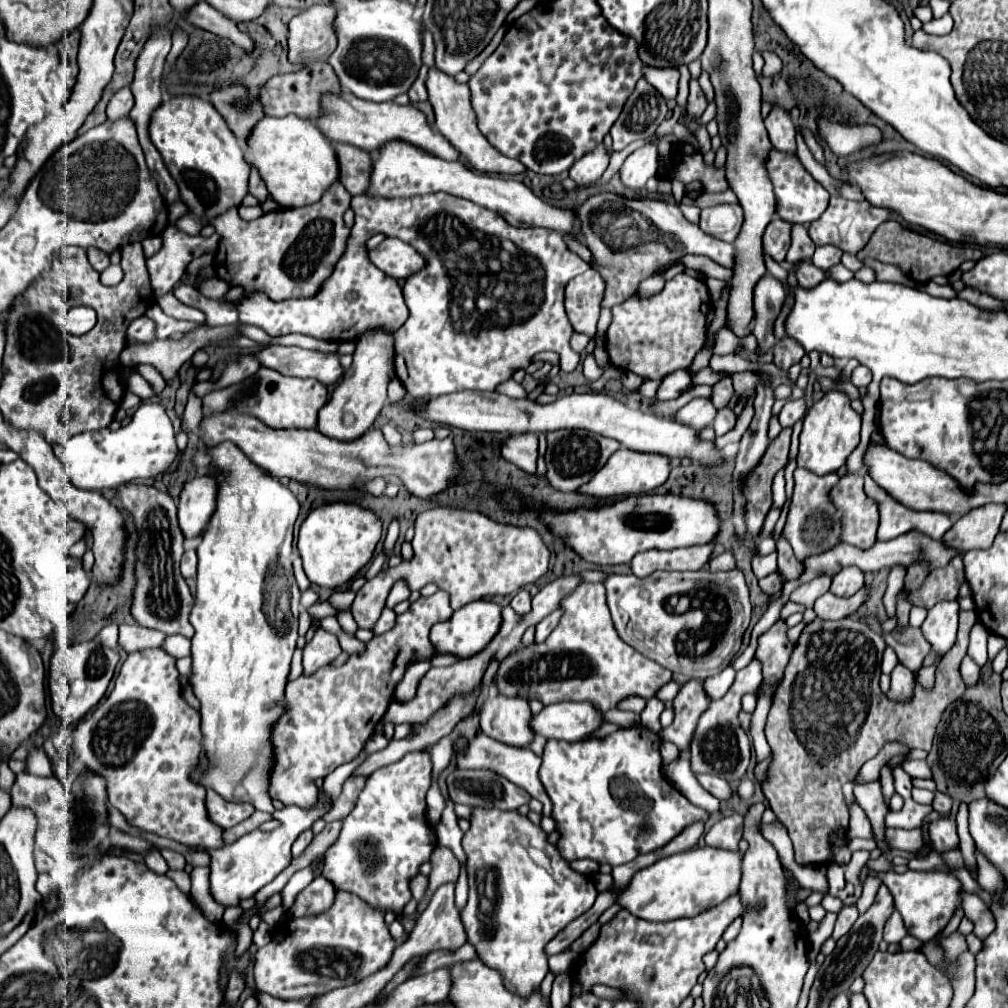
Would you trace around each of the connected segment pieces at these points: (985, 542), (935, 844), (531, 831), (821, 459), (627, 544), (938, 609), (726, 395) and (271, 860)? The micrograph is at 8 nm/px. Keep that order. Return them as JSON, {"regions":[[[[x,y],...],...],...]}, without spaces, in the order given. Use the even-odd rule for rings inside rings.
{"regions":[[[[984,504],[970,510],[966,516],[954,522],[954,526],[944,534],[942,544],[958,552],[968,550],[986,550],[998,534],[1002,516],[1006,512],[1004,504]]],[[[946,818],[946,820],[934,820],[928,822],[928,838],[934,850],[938,852],[948,852],[958,846],[958,834],[956,834],[956,822]]],[[[472,808],[470,830],[464,834],[464,850],[468,854],[468,904],[460,912],[470,944],[474,944],[480,960],[486,966],[498,968],[504,976],[506,988],[520,996],[528,996],[534,988],[540,986],[548,972],[548,962],[540,960],[544,946],[552,940],[566,924],[582,916],[592,908],[596,898],[596,888],[590,876],[584,876],[570,868],[562,860],[558,846],[548,842],[548,834],[532,824],[528,816],[522,816],[518,810],[498,810],[498,808]],[[492,870],[496,872],[496,900],[492,916]]],[[[828,390],[824,396],[814,402],[804,418],[800,434],[800,452],[798,466],[812,470],[818,476],[836,472],[848,458],[848,454],[860,442],[860,414],[850,406],[850,396],[844,390]]],[[[672,494],[630,496],[626,500],[596,510],[580,508],[568,514],[546,512],[544,520],[554,530],[554,534],[566,538],[574,552],[598,566],[630,562],[638,552],[652,548],[674,550],[708,544],[714,542],[720,532],[718,510],[712,502]]],[[[942,600],[928,610],[928,618],[922,624],[922,632],[932,644],[934,652],[946,654],[954,646],[958,630],[958,612],[958,600]]],[[[720,380],[718,384],[714,384],[714,388],[712,388],[712,402],[714,402],[716,408],[728,406],[728,402],[730,402],[732,396],[734,396],[732,380]]],[[[320,792],[318,804],[312,810],[300,810],[298,806],[286,806],[282,810],[276,810],[274,820],[280,820],[280,826],[272,832],[254,830],[254,832],[242,836],[240,840],[236,840],[234,844],[228,844],[226,848],[203,849],[202,852],[212,856],[212,864],[210,864],[210,870],[212,870],[210,872],[210,894],[212,894],[212,898],[224,908],[238,906],[240,900],[254,896],[262,886],[272,882],[290,864],[290,860],[292,860],[290,846],[294,844],[298,834],[304,832],[306,828],[310,828],[314,820],[322,818],[328,812],[328,806],[324,806],[322,800],[330,802],[330,798],[324,792]]]]}

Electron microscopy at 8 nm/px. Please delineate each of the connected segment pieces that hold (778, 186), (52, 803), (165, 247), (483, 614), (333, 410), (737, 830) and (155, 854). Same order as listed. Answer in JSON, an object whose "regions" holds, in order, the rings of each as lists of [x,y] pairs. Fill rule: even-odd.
{"regions":[[[[772,146],[764,166],[770,174],[770,182],[776,192],[776,214],[780,220],[786,220],[790,224],[804,224],[804,222],[814,222],[822,216],[822,212],[828,208],[830,194],[824,190],[824,186],[818,180],[812,178],[812,174],[804,168],[804,164],[796,154],[782,156],[782,152],[778,152]]],[[[30,772],[16,776],[10,796],[14,806],[32,808],[38,818],[54,816],[58,810],[66,810],[72,800],[58,778],[40,778]]],[[[168,226],[166,242],[162,242],[160,252],[146,260],[154,298],[172,292],[174,284],[182,278],[188,262],[202,256],[204,252],[216,250],[218,240],[220,238],[216,232],[210,238],[202,238],[202,236],[188,236],[178,228]]],[[[476,600],[472,604],[466,604],[464,608],[456,610],[450,620],[438,622],[434,624],[432,632],[430,632],[430,642],[434,644],[434,656],[442,656],[442,654],[452,654],[456,658],[470,658],[476,652],[480,652],[498,632],[502,616],[500,616],[500,606],[488,600]]],[[[382,328],[364,332],[356,340],[356,350],[354,350],[354,362],[346,370],[342,384],[336,386],[330,402],[322,408],[318,414],[318,430],[330,438],[336,440],[354,440],[366,432],[366,428],[372,426],[376,416],[380,414],[384,402],[386,402],[386,388],[390,384],[390,376],[394,374],[394,334]],[[352,414],[354,422],[344,424],[342,416]]],[[[730,814],[722,818],[718,824],[714,824],[708,834],[704,836],[706,844],[714,848],[724,848],[724,850],[738,850],[738,842],[742,840],[744,824],[740,814]]],[[[150,848],[150,850],[144,854],[144,864],[146,864],[150,870],[154,870],[156,874],[166,874],[166,870],[168,870],[166,860],[162,858],[162,854],[160,854],[158,848]]]]}

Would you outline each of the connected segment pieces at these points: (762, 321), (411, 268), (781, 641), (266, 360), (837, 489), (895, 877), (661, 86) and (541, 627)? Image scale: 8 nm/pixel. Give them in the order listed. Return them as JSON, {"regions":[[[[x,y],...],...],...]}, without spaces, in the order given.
{"regions":[[[[764,276],[758,280],[754,288],[754,312],[756,312],[756,324],[754,324],[754,336],[758,338],[758,352],[768,352],[776,338],[774,338],[774,320],[778,318],[782,306],[786,300],[786,290],[780,280],[772,276]]],[[[384,238],[378,248],[368,252],[370,262],[374,262],[382,272],[394,276],[396,280],[408,278],[424,266],[422,256],[410,244],[398,238]]],[[[778,620],[766,634],[758,638],[758,650],[756,658],[762,660],[762,670],[764,670],[764,682],[772,680],[774,686],[782,680],[784,666],[788,664],[788,658],[792,654],[792,646],[788,644],[786,638],[786,624]]],[[[270,346],[256,352],[262,366],[272,368],[284,376],[316,378],[322,384],[336,384],[344,374],[338,354],[304,350],[298,346]]],[[[846,472],[830,490],[830,500],[842,512],[842,542],[860,550],[872,548],[878,540],[880,512],[878,502],[864,492],[862,474]]],[[[894,870],[882,874],[884,884],[890,888],[894,898],[894,908],[900,912],[906,930],[922,942],[930,942],[950,920],[954,908],[960,904],[960,882],[946,872],[904,872],[896,874]]],[[[644,68],[644,76],[666,100],[676,98],[680,80],[678,68]]],[[[562,608],[560,610],[554,610],[542,622],[538,622],[538,626],[536,626],[536,642],[544,642],[550,636],[550,632],[554,630],[554,626],[558,624],[560,618],[562,618]]]]}

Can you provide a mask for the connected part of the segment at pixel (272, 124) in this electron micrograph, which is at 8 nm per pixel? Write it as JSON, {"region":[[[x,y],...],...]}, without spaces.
{"region":[[[266,116],[266,120],[260,120],[248,138],[246,160],[260,170],[268,192],[282,208],[314,204],[326,188],[338,182],[338,156],[332,140],[328,140],[314,122],[298,116]]]}

